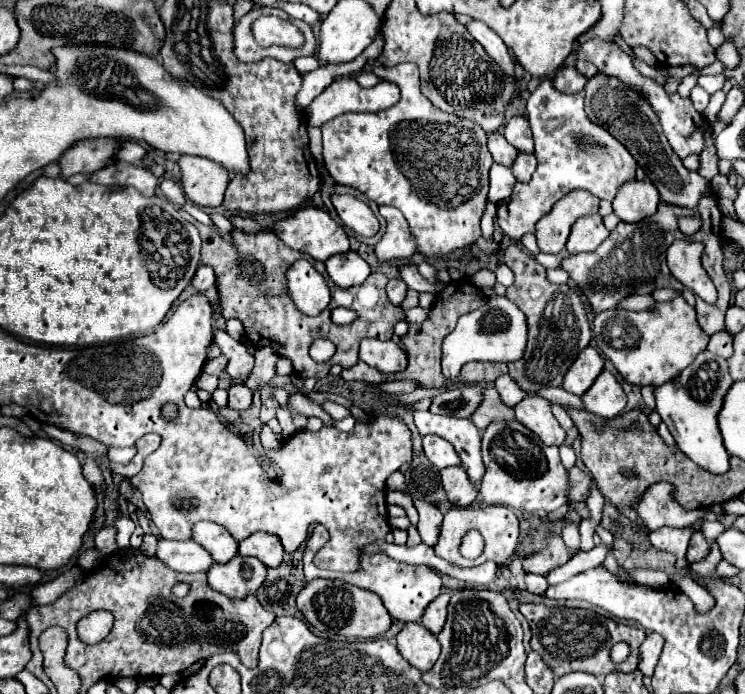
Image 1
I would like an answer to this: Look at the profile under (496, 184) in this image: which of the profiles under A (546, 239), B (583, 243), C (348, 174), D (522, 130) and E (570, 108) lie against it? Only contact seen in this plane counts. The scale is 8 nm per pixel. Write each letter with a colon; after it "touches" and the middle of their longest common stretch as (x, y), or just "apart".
A: apart
B: apart
C: touches (488, 181)
D: apart
E: touches (509, 195)

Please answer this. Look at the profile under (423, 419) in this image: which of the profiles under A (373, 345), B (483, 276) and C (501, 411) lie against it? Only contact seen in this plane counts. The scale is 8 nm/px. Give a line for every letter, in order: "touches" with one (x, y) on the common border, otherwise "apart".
A: apart
B: apart
C: touches (475, 425)

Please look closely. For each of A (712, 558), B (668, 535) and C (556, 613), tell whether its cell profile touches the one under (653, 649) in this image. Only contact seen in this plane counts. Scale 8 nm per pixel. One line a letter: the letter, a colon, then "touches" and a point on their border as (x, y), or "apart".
A: apart
B: apart
C: touches (639, 651)

